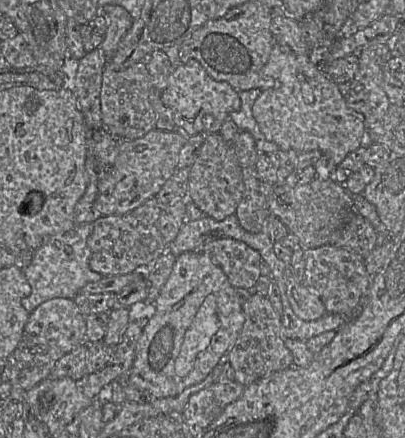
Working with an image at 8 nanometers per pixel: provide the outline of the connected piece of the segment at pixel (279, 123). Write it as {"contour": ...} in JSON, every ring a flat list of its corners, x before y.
{"contour":[[275,44,262,73,275,80,276,85,263,90,252,107,252,114,266,140,278,145,279,149,297,153,319,150,321,159,316,163,317,178,329,178,332,171,346,156,361,147,365,131,364,116,346,104,338,85,334,83,318,66,314,65,308,55,287,54]]}

